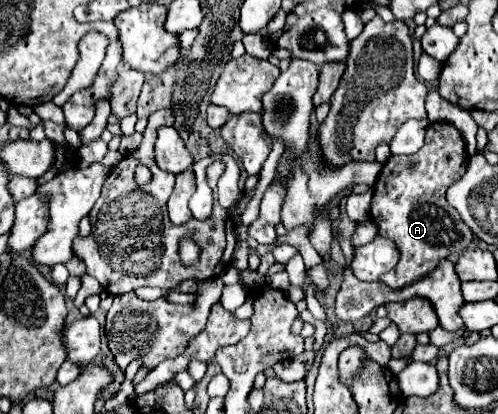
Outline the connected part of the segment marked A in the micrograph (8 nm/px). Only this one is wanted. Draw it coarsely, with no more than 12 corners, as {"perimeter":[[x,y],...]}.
{"perimeter":[[432,123],[418,153],[390,155],[370,219],[400,251],[380,277],[402,289],[472,231],[446,201],[468,151]]}

